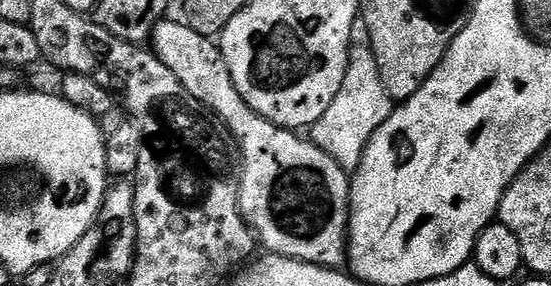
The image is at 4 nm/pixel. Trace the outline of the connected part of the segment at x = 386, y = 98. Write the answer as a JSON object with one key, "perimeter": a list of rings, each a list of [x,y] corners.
{"perimeter":[[[367,44],[357,45],[349,47],[347,72],[339,92],[335,92],[335,100],[331,100],[331,108],[327,108],[327,112],[323,112],[323,116],[319,116],[319,120],[311,127],[312,142],[323,148],[323,152],[327,152],[327,156],[331,156],[331,160],[335,160],[335,164],[339,164],[346,172],[359,168],[371,136],[375,136],[379,124],[391,116],[395,105],[387,88],[383,88],[373,49]]]}

